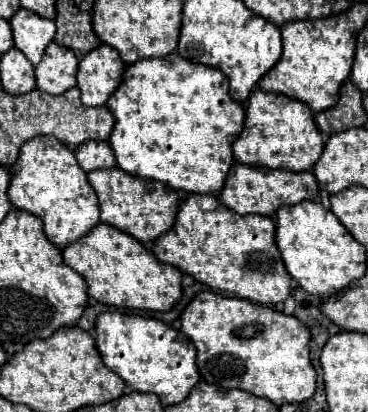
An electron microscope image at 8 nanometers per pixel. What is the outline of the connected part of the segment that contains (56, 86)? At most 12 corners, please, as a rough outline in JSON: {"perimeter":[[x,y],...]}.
{"perimeter":[[52,42],[36,66],[36,86],[62,94],[76,86],[78,58]]}

